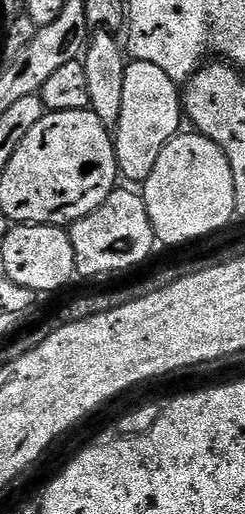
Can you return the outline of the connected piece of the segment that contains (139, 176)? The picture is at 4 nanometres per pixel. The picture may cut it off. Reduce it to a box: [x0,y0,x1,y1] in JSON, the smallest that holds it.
[113,60,183,184]

